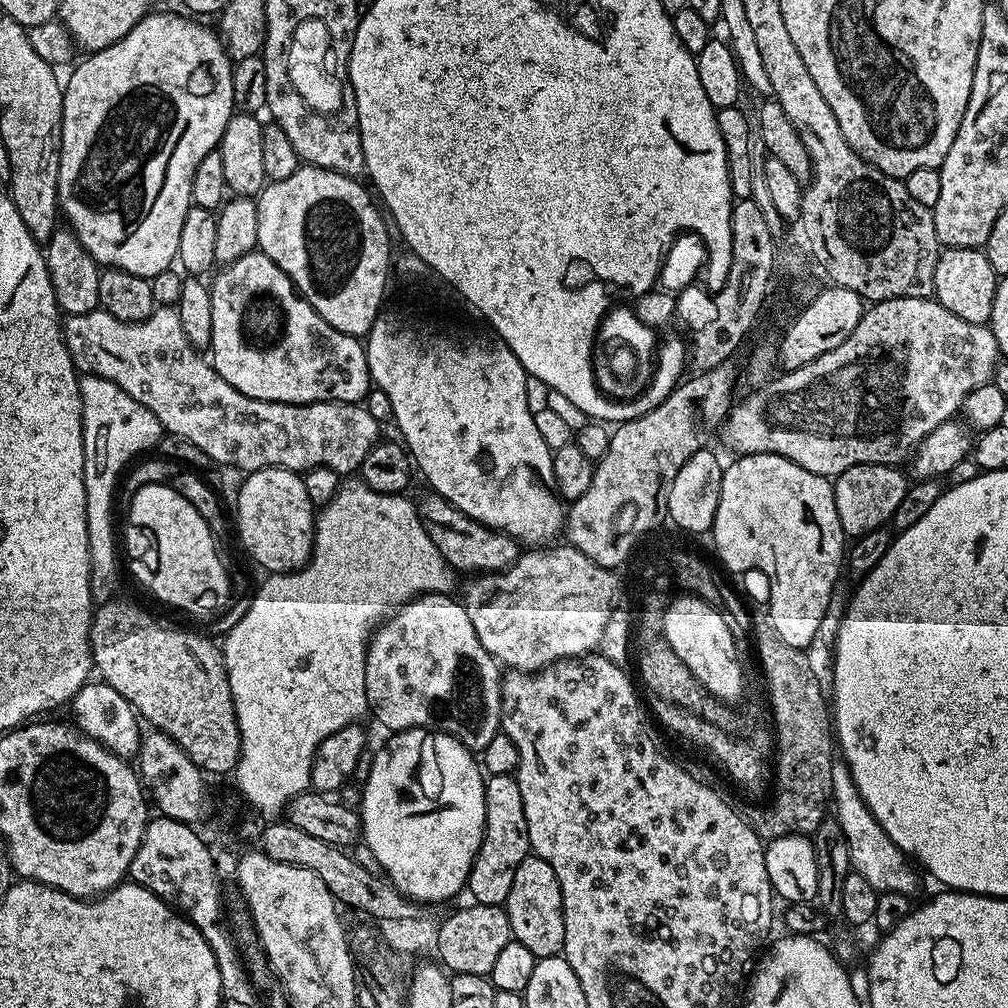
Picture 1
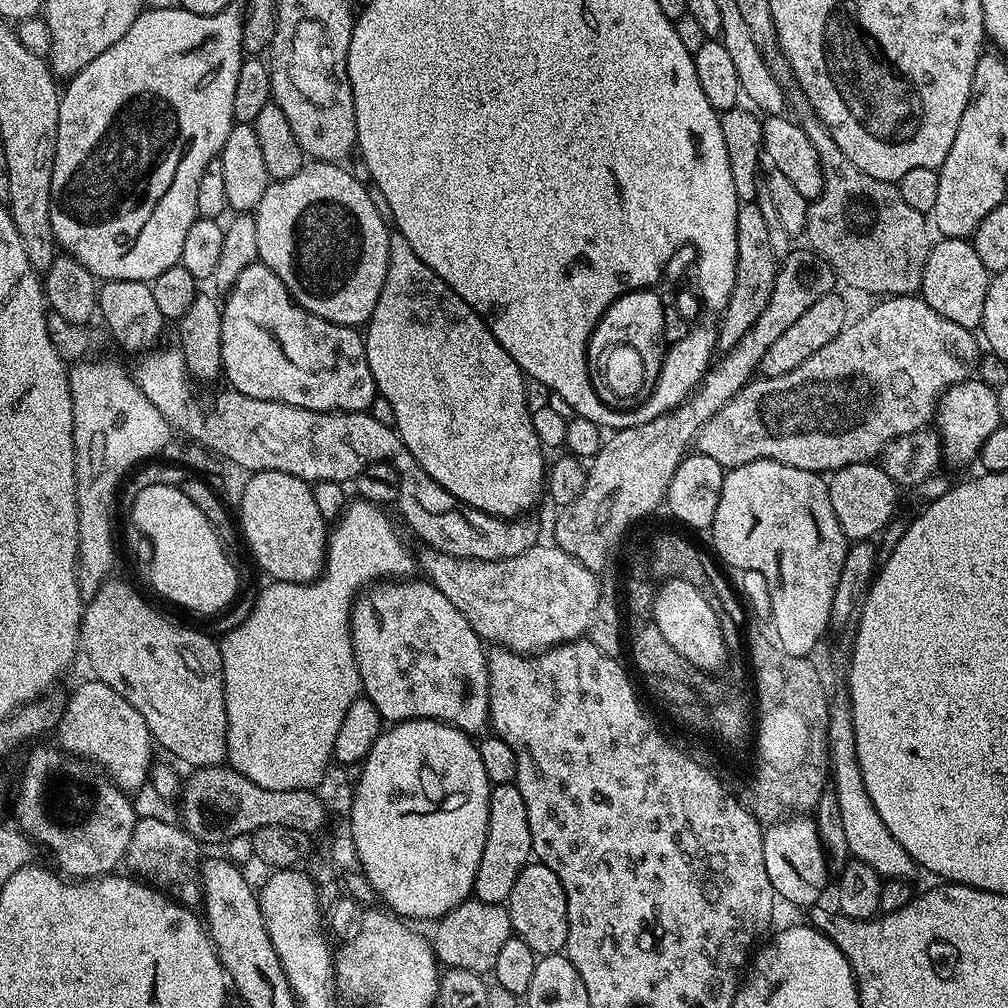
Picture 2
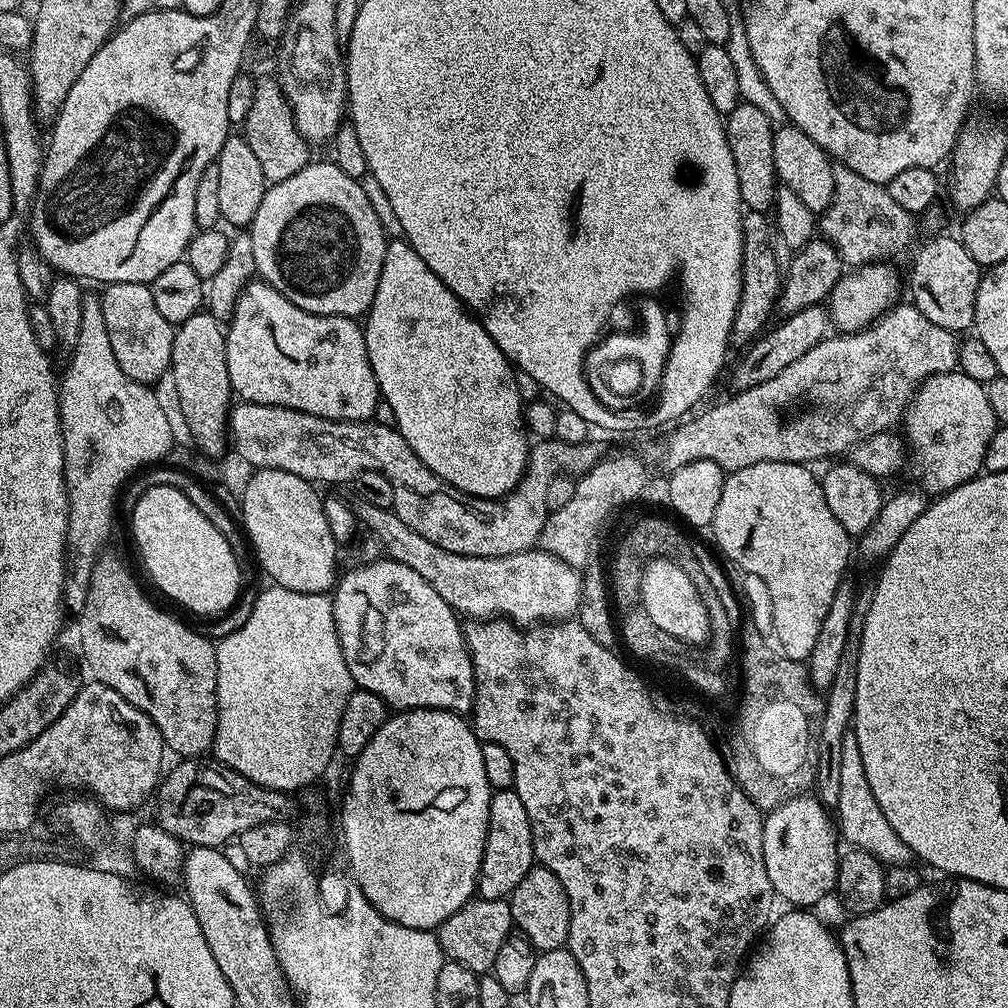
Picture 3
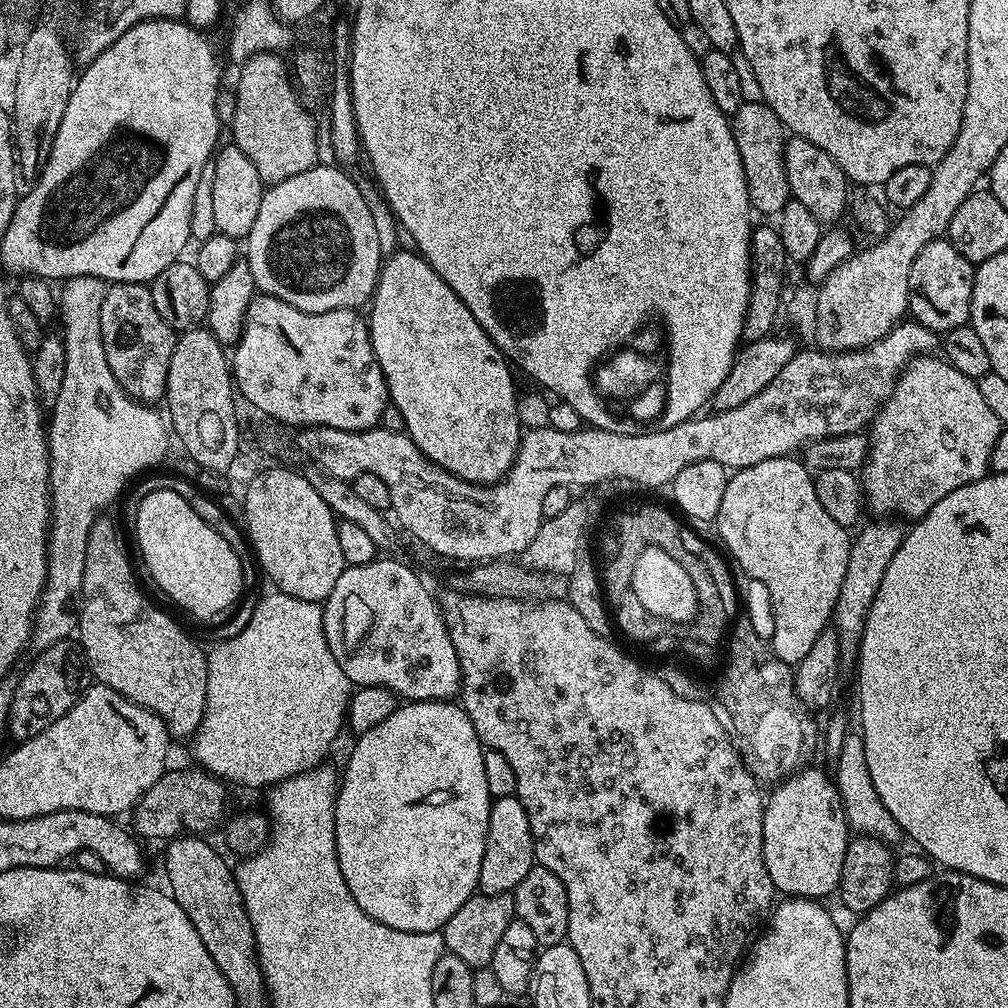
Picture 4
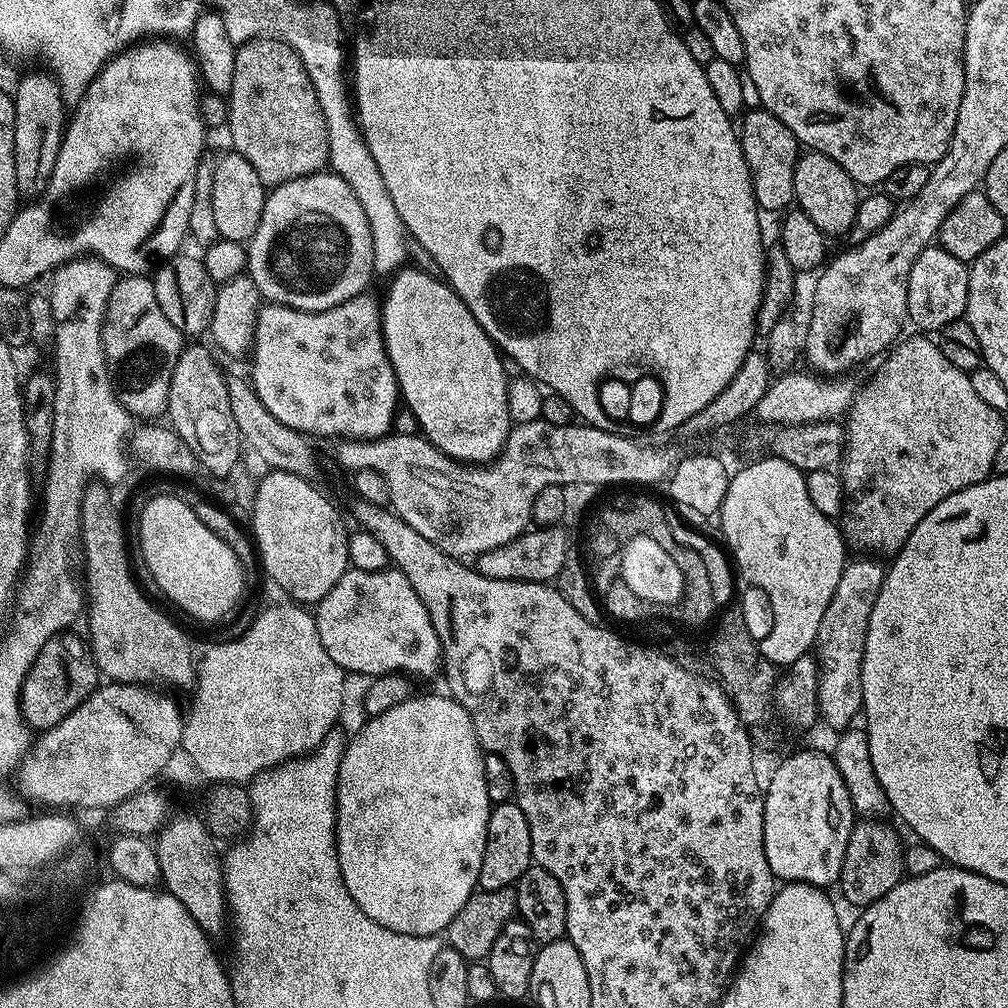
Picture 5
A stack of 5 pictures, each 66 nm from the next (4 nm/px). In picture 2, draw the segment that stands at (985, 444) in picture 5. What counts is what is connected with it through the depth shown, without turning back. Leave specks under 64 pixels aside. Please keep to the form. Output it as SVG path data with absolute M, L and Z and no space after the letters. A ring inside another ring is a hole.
M969 378L947 388L936 405L934 428L940 435L947 463L968 464L971 460L973 463L980 455L982 442L986 442L998 427L1001 423L996 389L982 383L979 378Z

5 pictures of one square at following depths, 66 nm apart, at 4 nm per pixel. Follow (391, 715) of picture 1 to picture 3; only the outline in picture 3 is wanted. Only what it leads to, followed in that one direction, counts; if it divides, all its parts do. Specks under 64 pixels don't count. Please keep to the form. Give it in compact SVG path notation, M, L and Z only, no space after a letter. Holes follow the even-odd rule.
M372 560L350 569L345 576L343 573L331 597L342 658L346 658L346 670L350 670L356 688L378 694L378 698L396 712L444 708L457 714L471 713L476 700L476 679L461 617L448 605L446 598L441 598L438 590L422 578L422 574L410 570L410 566L402 566L397 560Z

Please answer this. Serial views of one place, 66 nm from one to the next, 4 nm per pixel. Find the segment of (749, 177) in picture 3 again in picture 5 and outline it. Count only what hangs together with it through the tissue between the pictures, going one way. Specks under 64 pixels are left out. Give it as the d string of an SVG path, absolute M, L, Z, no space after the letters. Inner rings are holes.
M753 107L743 113L742 119L744 121L739 121L738 124L738 135L746 166L750 170L756 207L764 214L780 211L783 213L789 207L787 204L791 205L796 198L794 166L796 159L802 154L801 145L795 134L786 126L782 126L782 122L778 122L778 118L774 118L774 114L764 108Z

